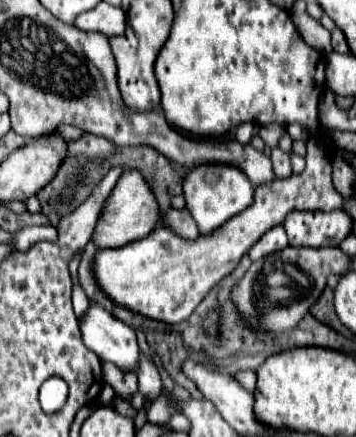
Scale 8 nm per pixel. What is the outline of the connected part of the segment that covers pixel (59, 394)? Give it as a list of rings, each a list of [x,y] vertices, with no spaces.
[[[51,377],[41,385],[39,401],[47,413],[59,411],[65,405],[65,399],[67,399],[67,385],[59,377]]]

